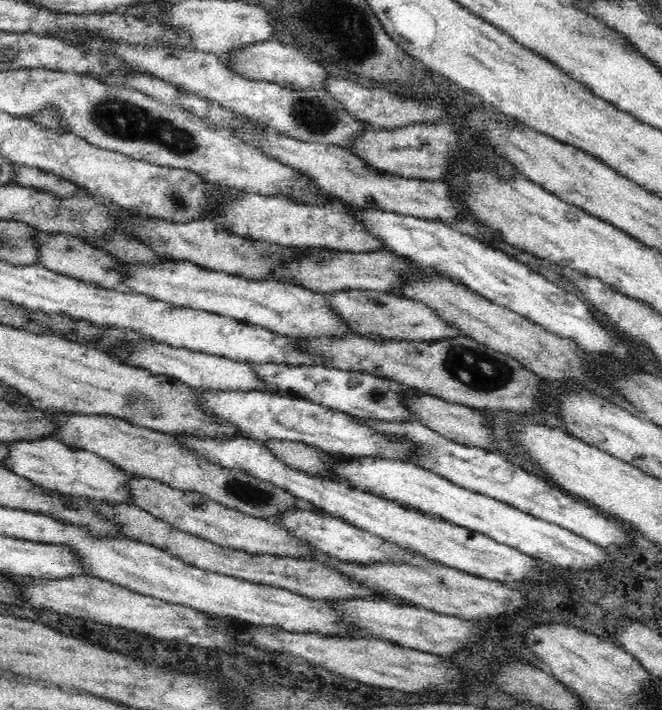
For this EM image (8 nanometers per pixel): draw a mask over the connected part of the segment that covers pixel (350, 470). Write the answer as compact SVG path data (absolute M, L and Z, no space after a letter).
M332 455L329 460L329 474L338 482L353 489L374 494L388 502L406 509L437 517L442 521L467 528L489 536L499 542L519 550L524 554L539 556L546 562L570 568L590 568L593 564L604 564L603 547L576 536L556 524L540 521L527 513L513 508L499 500L472 492L461 485L446 480L443 476L420 468L410 461L376 456L343 457Z

